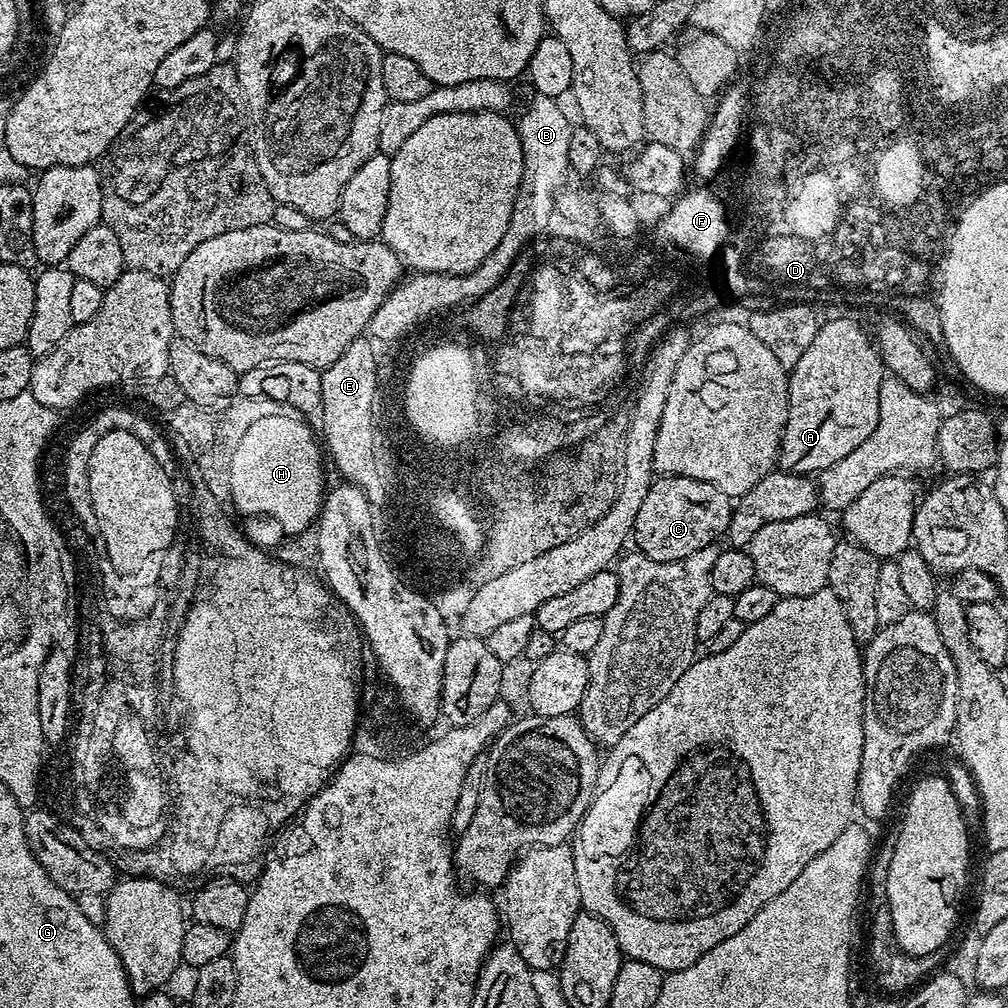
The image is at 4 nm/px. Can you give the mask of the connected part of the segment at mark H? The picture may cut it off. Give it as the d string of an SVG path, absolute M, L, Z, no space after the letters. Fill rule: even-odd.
M294 417L260 420L244 436L231 473L233 507L250 516L266 514L276 518L288 536L301 535L311 522L313 525L319 517L326 488L319 441L303 422Z

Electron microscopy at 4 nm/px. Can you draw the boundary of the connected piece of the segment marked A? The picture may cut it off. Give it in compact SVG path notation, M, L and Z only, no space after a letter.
M836 316L821 323L810 346L787 373L789 405L780 437L779 467L797 474L819 474L857 448L876 422L877 392L885 376L877 345L858 321Z

